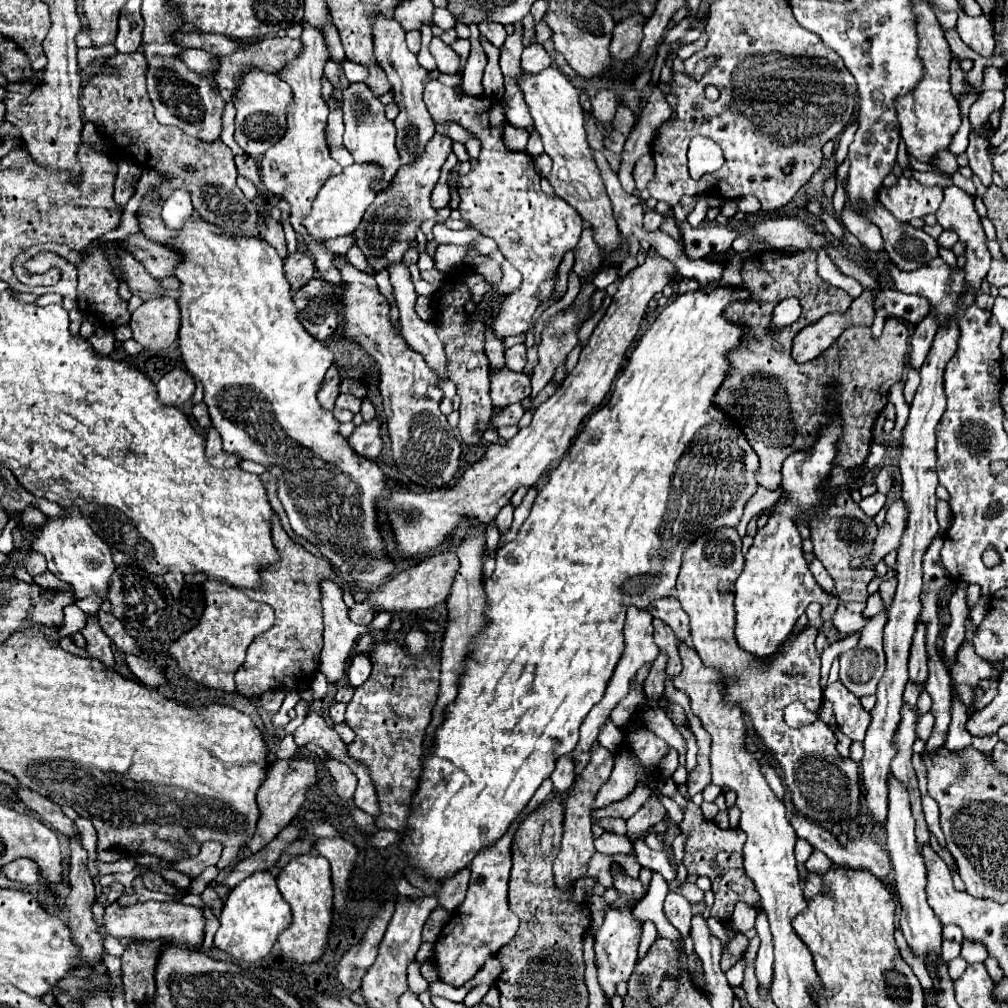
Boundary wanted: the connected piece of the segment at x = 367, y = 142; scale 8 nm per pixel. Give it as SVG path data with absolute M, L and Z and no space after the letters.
M353 82L343 90L343 112L345 112L343 144L353 154L355 162L375 162L383 168L383 180L377 186L377 192L379 192L393 180L395 172L401 166L397 150L395 150L395 136L397 136L395 124L393 124L393 120L389 120L385 116L385 106L379 100L379 96L363 82Z

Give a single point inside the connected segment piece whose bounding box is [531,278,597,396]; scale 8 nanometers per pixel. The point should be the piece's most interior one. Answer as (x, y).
(559, 336)

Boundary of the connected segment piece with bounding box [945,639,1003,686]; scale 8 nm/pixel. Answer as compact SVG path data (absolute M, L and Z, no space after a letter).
M965 639L965 642L961 644L961 648L959 648L957 662L951 664L951 666L945 662L945 666L949 668L951 678L957 680L957 684L965 682L965 684L971 684L971 686L977 686L981 682L999 680L1001 674L1003 674L1003 670L997 670L991 664L985 664L985 660L981 660L973 652L973 643L968 639Z

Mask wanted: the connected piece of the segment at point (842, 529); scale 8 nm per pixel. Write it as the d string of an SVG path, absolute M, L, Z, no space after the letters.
M839 492L831 506L825 508L825 512L815 512L809 518L811 526L811 540L813 540L813 552L823 562L827 572L835 580L835 590L841 602L865 602L867 600L867 586L875 578L875 568L863 566L853 568L851 560L867 560L873 552L875 538L879 532L879 526L871 516L867 516L859 504L851 500L845 492Z

